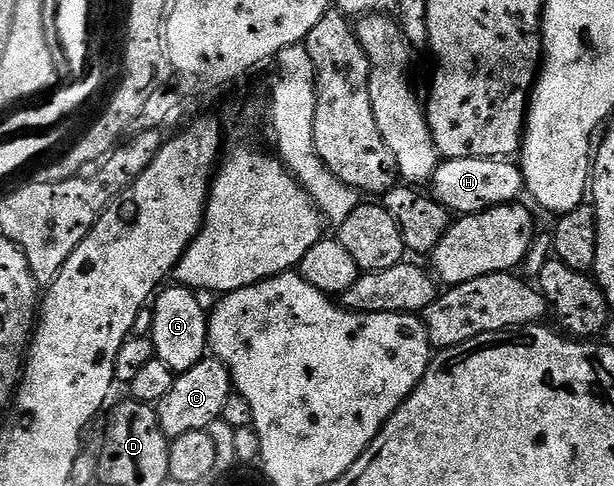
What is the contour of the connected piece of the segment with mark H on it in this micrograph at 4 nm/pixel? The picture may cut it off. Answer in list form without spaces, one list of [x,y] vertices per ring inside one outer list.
[[[509,158],[442,159],[431,181],[431,195],[448,212],[462,217],[497,208],[500,204],[512,204],[520,197],[517,195],[522,195],[524,186],[520,167]]]

